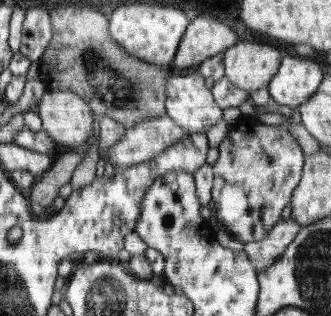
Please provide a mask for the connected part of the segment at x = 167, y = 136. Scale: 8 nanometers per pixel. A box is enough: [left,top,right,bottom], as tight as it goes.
[101,115,185,168]

